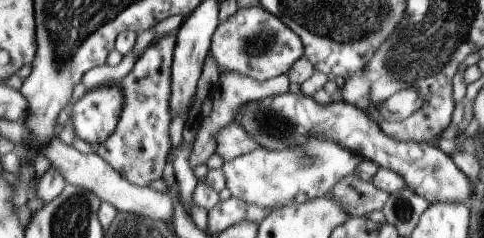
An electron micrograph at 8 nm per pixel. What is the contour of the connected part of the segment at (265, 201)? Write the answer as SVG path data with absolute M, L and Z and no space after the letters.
M311 136L305 144L281 151L260 146L252 153L224 162L221 169L233 199L261 208L277 209L325 196L341 179L352 175L363 160L335 141Z

